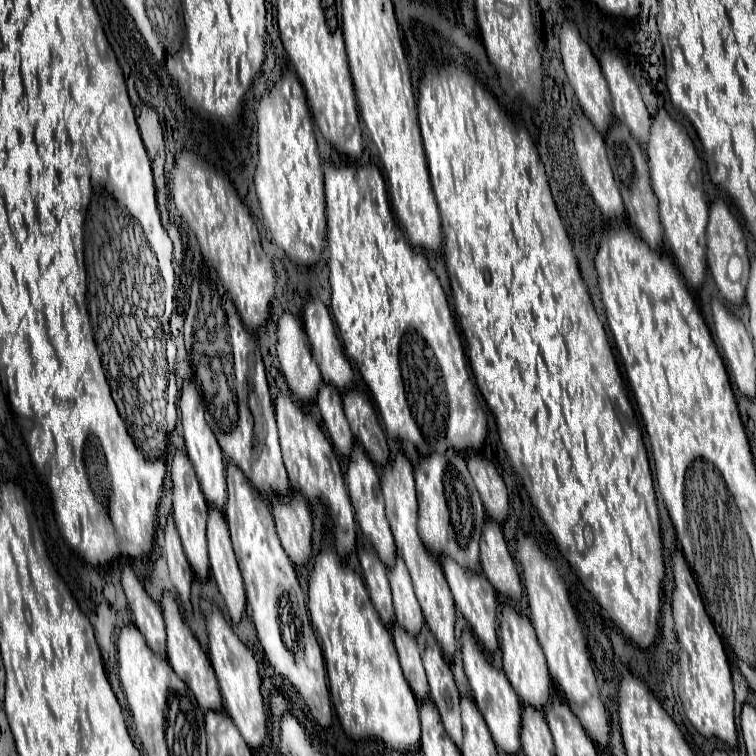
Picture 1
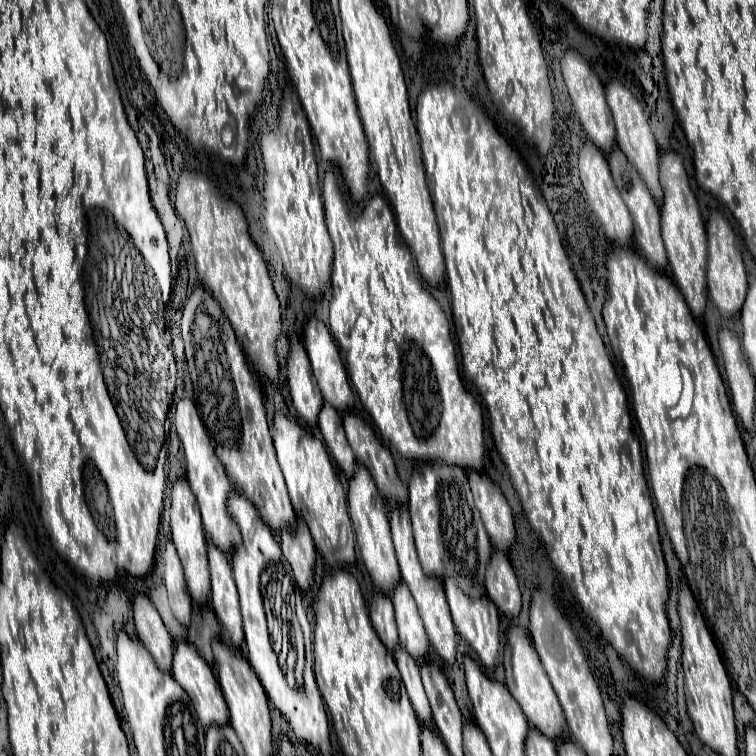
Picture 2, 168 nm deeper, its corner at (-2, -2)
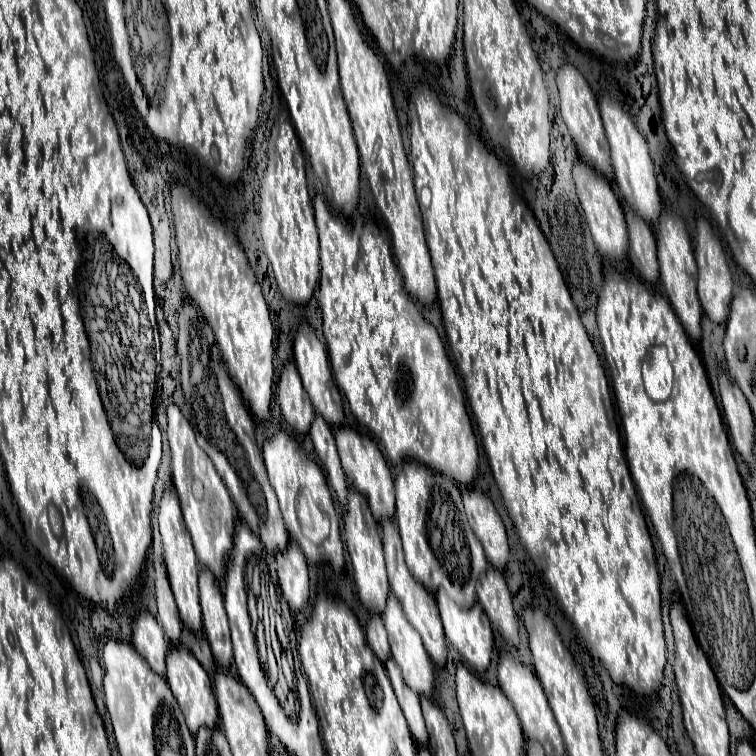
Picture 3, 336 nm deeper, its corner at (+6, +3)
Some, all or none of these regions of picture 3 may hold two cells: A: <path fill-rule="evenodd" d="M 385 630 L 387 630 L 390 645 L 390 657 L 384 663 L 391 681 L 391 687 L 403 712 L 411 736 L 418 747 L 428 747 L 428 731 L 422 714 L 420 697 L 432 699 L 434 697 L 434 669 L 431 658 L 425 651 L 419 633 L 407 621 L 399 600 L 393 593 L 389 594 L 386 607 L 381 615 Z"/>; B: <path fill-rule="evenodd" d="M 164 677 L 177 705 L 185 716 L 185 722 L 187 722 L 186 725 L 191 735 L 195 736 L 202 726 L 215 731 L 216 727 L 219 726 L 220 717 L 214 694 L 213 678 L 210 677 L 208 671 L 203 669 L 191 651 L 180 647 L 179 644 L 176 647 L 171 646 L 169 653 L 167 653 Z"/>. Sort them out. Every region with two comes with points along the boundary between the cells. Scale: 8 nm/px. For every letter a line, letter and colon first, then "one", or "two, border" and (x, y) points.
A: two, border (390, 657), (400, 670), (402, 680), (420, 696)
B: one

